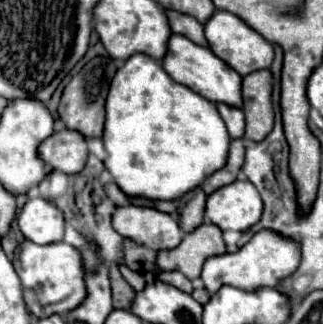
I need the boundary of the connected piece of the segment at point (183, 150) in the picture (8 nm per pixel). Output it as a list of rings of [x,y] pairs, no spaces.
[[[135,53],[121,69],[117,69],[105,101],[103,145],[107,151],[105,167],[121,191],[125,191],[125,195],[169,201],[179,199],[193,187],[201,185],[213,171],[225,165],[229,141],[227,127],[217,113],[215,103],[173,81],[155,59],[143,53]]]

